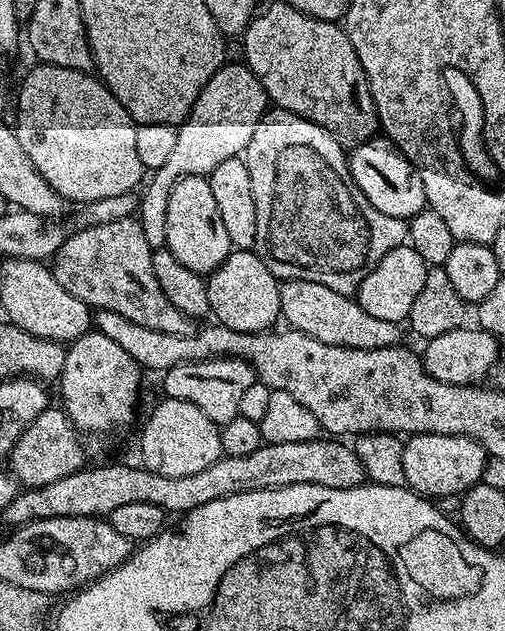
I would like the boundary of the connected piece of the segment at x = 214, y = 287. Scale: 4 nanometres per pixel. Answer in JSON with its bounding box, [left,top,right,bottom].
[207,250,281,333]

